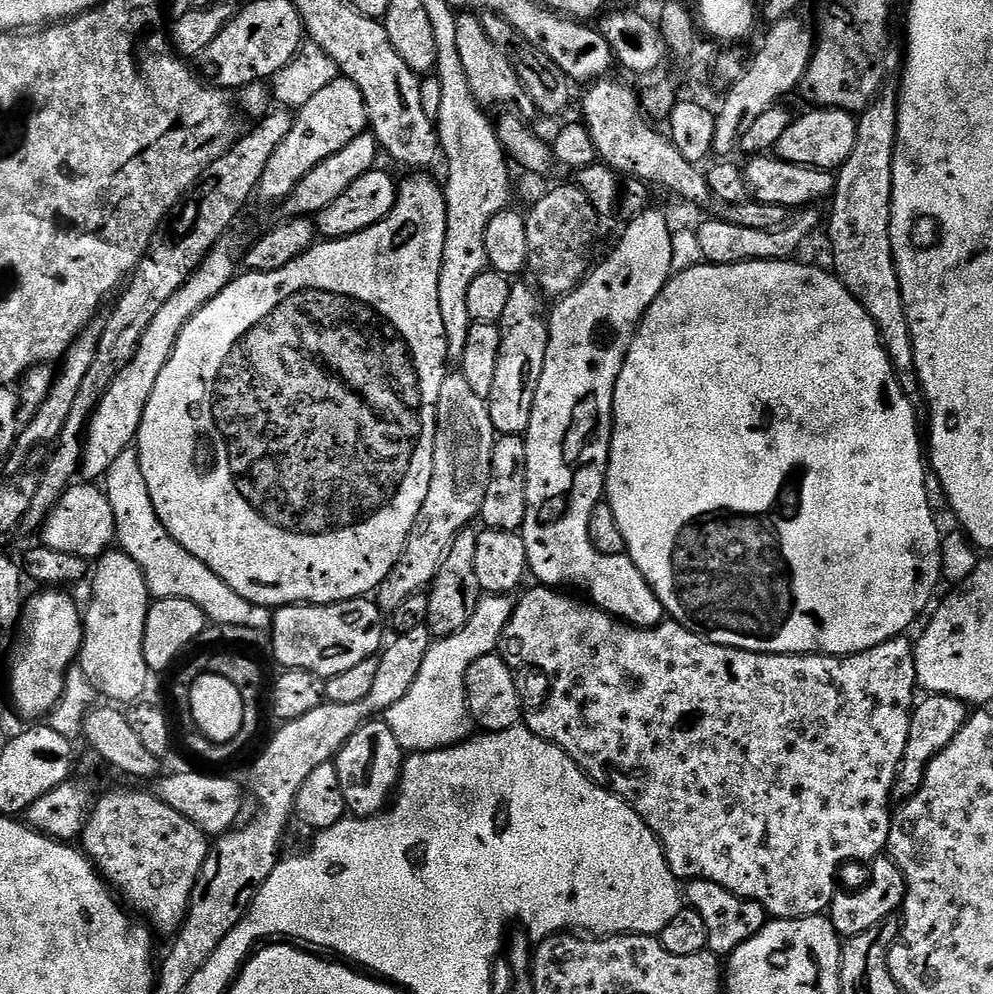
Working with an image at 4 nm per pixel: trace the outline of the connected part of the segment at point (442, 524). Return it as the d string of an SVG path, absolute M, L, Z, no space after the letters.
M459 370L447 373L438 393L436 407L436 437L434 438L434 474L430 478L430 490L426 490L426 502L418 510L418 518L406 538L406 546L394 562L390 574L382 578L374 599L381 612L391 614L406 598L423 593L431 585L454 538L469 527L480 515L482 502L486 502L486 490L490 486L492 455L498 433L490 422L487 399L474 394Z

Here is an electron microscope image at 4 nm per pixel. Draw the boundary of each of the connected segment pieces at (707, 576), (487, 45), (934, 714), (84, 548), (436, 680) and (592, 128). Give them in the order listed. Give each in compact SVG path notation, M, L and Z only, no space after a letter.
M789 258L789 259L787 259L787 260L747 260L747 261L746 261L746 262L742 262L742 263L741 263L741 264L710 264L710 263L707 263L707 262L701 262L701 263L699 263L699 264L696 264L696 265L694 265L694 266L693 266L693 268L687 268L687 269L686 269L686 270L685 270L685 271L684 271L684 272L677 272L677 273L675 273L675 275L673 275L673 277L672 277L672 279L671 279L671 280L669 280L669 282L668 282L668 285L666 285L666 287L665 287L665 288L663 288L663 289L662 289L662 290L661 290L661 292L660 292L660 293L659 293L659 294L658 294L658 298L657 298L657 299L656 299L656 301L654 301L654 302L653 302L653 303L652 303L652 304L651 304L651 306L650 306L650 307L648 307L648 309L647 309L647 310L646 310L646 314L645 314L645 315L644 315L644 317L643 317L643 318L642 318L642 319L640 319L640 325L638 325L638 326L637 326L637 328L636 328L636 336L635 336L635 338L634 338L634 339L632 339L632 345L631 345L631 346L630 346L630 350L629 350L629 351L628 351L628 353L627 353L627 354L626 354L626 358L625 358L625 359L624 359L624 361L623 361L623 362L622 362L622 370L621 370L621 371L620 371L620 373L619 373L619 374L618 374L618 382L617 382L617 383L616 383L616 385L615 385L615 386L614 386L614 398L613 398L613 399L612 399L612 441L611 441L611 442L610 442L610 450L609 450L609 451L608 451L608 469L607 469L607 470L606 470L606 478L605 478L605 479L604 479L604 496L605 496L605 497L606 497L606 502L607 502L607 503L608 503L608 505L609 505L609 506L610 506L610 510L614 510L614 522L618 522L618 530L622 530L622 538L626 538L626 546L627 546L627 547L628 547L628 551L627 551L627 553L626 553L626 554L627 554L627 556L628 556L628 557L630 557L630 559L632 559L632 561L633 561L633 562L634 562L634 566L638 566L638 570L639 570L639 571L640 571L640 573L642 573L642 574L643 574L643 576L644 576L644 577L645 577L645 578L646 578L646 582L650 582L650 586L651 586L651 587L652 587L652 589L653 589L653 590L654 590L654 594L658 594L658 598L659 598L659 599L660 599L660 601L661 601L661 602L662 602L662 606L663 606L663 607L664 607L664 610L665 610L665 613L667 613L667 615L668 615L668 616L669 616L669 617L671 617L671 619L673 619L673 620L675 620L675 621L676 621L676 623L678 623L678 624L681 624L681 625L682 625L682 627L684 627L684 628L689 628L689 629L690 629L690 630L691 630L691 631L692 631L692 632L696 632L696 633L698 633L698 634L699 634L699 636L703 636L703 637L704 637L704 639L705 639L705 640L712 640L712 641L713 641L713 642L715 642L715 644L721 644L721 645L722 645L722 646L726 646L726 647L727 647L727 648L741 648L741 649L742 649L742 650L746 650L746 651L747 651L747 652L777 652L777 653L778 653L778 654L779 654L779 655L780 655L780 656L795 656L795 655L797 655L797 654L823 654L823 655L826 655L826 656L853 656L853 655L854 655L854 654L858 654L858 653L859 653L859 652L865 652L865 651L866 651L866 650L870 650L870 649L871 649L871 648L873 648L873 647L874 647L874 646L878 646L878 645L879 645L879 644L881 644L881 643L882 643L882 642L886 642L886 641L887 641L887 640L893 640L893 639L894 639L894 638L895 638L895 637L896 637L896 636L902 636L902 635L905 635L905 633L907 633L907 632L908 632L908 631L909 631L909 630L908 630L908 629L907 629L907 628L908 628L908 627L910 627L910 626L911 626L911 624L912 624L912 623L914 623L914 622L915 622L915 620L916 620L916 619L918 619L918 618L919 618L919 616L920 616L920 615L922 615L922 614L923 614L923 612L924 612L924 611L926 611L926 612L925 612L925 613L927 613L927 612L928 612L928 611L929 611L929 608L930 608L930 605L931 605L931 604L932 604L932 603L933 603L933 600L932 600L932 595L934 595L934 594L935 594L935 592L936 592L936 587L938 587L938 586L939 586L939 584L942 584L942 577L941 577L941 564L940 564L940 550L941 550L941 539L942 539L942 531L941 531L941 532L940 532L940 528L939 528L939 526L938 526L938 525L936 525L936 516L935 516L935 514L934 514L934 513L932 513L932 508L934 508L934 504L933 504L933 501L931 501L931 500L929 500L929 499L928 499L928 491L927 491L927 490L926 490L926 482L927 482L927 481L928 481L928 479L929 479L929 477L928 477L928 476L927 476L927 475L926 475L926 473L924 473L924 468L925 468L925 472L926 472L926 452L925 452L925 449L924 449L924 448L923 448L923 447L922 447L922 428L921 428L921 425L920 425L920 428L919 428L919 426L918 426L918 425L916 425L916 412L915 412L915 410L914 410L914 409L912 409L912 404L913 404L913 401L912 401L912 400L911 400L911 399L910 399L910 397L908 397L908 396L907 396L907 395L906 395L906 393L905 393L905 392L904 392L904 391L903 391L903 390L902 390L902 386L901 386L901 385L900 385L900 383L899 383L899 382L898 382L898 378L897 378L897 377L896 377L896 371L894 371L894 369L892 369L892 363L891 363L891 362L890 362L890 358L889 358L889 357L888 357L888 355L887 355L887 354L886 354L886 350L885 350L885 349L884 349L884 343L883 343L883 342L882 342L882 341L881 341L881 340L880 340L880 335L879 335L879 334L878 334L878 330L877 330L877 329L876 329L876 323L875 323L875 322L873 322L873 321L872 321L872 319L871 319L871 318L870 318L870 314L866 314L866 310L865 310L865 309L864 309L864 308L863 308L863 306L861 306L861 304L860 304L860 303L859 303L859 302L858 302L858 298L854 298L854 294L852 294L852 293L851 293L851 292L850 292L850 290L849 290L849 289L848 289L848 287L846 287L846 286L845 286L845 284L844 284L844 283L843 283L843 282L841 282L841 281L840 281L840 279L838 279L838 277L836 277L836 274L835 274L835 271L832 271L832 270L829 270L829 269L828 269L828 268L827 268L827 267L825 267L825 268L826 268L826 269L824 269L824 268L815 268L815 266L814 266L814 265L812 265L812 264L795 264L795 263L796 263L796 262L797 262L797 261L796 261L796 260L795 260L795 259L792 259L792 258Z
M476 14L457 15L458 22L458 54L462 57L462 67L466 69L466 82L470 82L470 90L480 107L485 110L515 110L525 118L537 115L536 103L522 86L518 74L514 70L511 59L490 38L486 38L484 21Z
M931 694L923 697L925 700L915 705L912 709L912 720L908 723L908 741L906 750L902 754L900 769L896 772L896 780L892 784L892 800L903 802L922 786L924 775L928 764L962 730L962 726L968 720L969 709L963 700L955 700L949 696L933 696Z
M76 482L65 490L62 498L52 507L44 520L43 547L62 550L62 554L74 554L89 562L104 555L117 543L114 510L108 501L107 491L92 482Z
M481 595L474 614L470 614L470 622L466 622L462 630L433 639L418 670L418 678L414 678L410 690L406 690L406 698L394 702L394 706L390 706L382 716L405 753L433 752L469 739L474 721L468 710L468 695L464 689L466 674L478 658L493 655L499 649L506 622L510 622L515 608L516 600L511 595Z
M601 78L591 85L584 96L584 117L582 123L588 128L590 138L596 147L596 155L614 171L647 182L661 184L676 196L681 196L690 204L704 204L713 199L708 189L707 175L697 165L686 162L682 154L673 146L671 139L660 132L655 123L649 120L640 107L637 89L613 78Z

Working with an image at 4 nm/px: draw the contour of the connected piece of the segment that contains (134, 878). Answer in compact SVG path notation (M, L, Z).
M120 788L117 792L106 793L101 800L99 797L99 799L93 803L88 814L88 820L84 824L84 830L82 833L82 841L83 840L83 851L86 853L88 859L95 864L96 871L104 877L105 881L107 881L107 883L111 885L111 887L115 889L115 891L119 893L119 895L123 897L129 905L132 903L142 915L148 916L144 918L146 918L147 923L151 925L157 933L169 932L169 934L172 934L179 929L180 925L183 924L184 919L186 918L186 914L188 913L188 903L192 897L194 882L198 878L200 867L206 862L206 858L208 857L208 849L210 847L209 837L205 836L198 826L194 826L194 822L190 822L186 818L182 818L182 814L178 814L178 810L174 810L170 806L166 806L166 802L162 802L151 791L135 792L132 788Z

